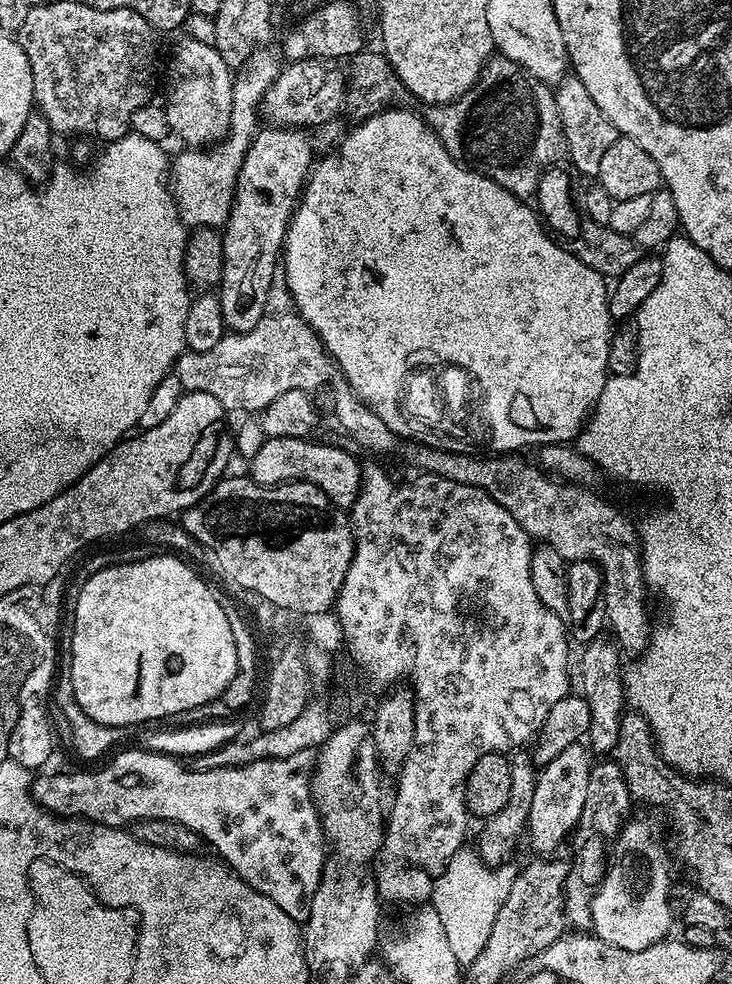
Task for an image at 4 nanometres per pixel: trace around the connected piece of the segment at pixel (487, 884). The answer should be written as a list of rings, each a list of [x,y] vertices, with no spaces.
[[[461,850],[450,858],[446,870],[436,880],[430,901],[446,928],[451,951],[462,966],[472,964],[474,958],[482,954],[482,946],[486,946],[486,938],[490,938],[494,920],[510,894],[511,882],[517,874],[511,863],[493,866],[484,863],[475,851],[468,851]]]

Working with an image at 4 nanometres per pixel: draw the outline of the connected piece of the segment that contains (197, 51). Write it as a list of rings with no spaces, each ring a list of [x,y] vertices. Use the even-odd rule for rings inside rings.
[[[183,37],[172,56],[170,70],[170,88],[168,102],[165,109],[171,133],[187,144],[187,147],[211,147],[228,136],[229,126],[232,124],[233,114],[233,82],[234,74],[229,65],[218,54],[215,45],[197,42],[194,39]]]

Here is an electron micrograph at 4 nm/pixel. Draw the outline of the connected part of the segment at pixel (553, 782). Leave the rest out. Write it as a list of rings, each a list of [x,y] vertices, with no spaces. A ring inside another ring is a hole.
[[[579,742],[567,746],[562,754],[539,769],[526,829],[527,839],[532,839],[532,848],[536,851],[534,853],[552,854],[563,840],[565,843],[571,837],[577,822],[580,821],[582,805],[586,803],[586,786],[590,782],[593,763],[589,749]]]

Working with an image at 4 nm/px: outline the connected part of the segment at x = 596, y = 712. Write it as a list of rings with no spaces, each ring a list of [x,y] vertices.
[[[597,638],[583,645],[580,656],[580,689],[586,705],[590,706],[590,726],[586,744],[597,757],[604,758],[615,753],[618,742],[618,726],[621,716],[626,712],[624,694],[624,673],[622,671],[622,652],[611,639]]]

